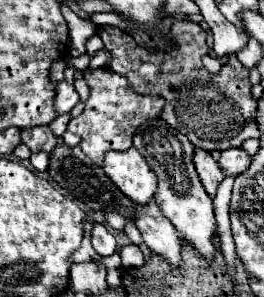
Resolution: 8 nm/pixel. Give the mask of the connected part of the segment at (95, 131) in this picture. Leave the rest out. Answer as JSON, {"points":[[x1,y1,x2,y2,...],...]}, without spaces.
{"points":[[88,68,84,70,84,80,90,88,90,98,86,100,84,112,68,122,68,132,78,134,82,138,78,144,80,150,92,162,102,166,104,154,110,150,118,150,118,152,128,150,132,146,132,136,136,128,146,120,158,118,166,102,160,96,142,96,132,92,128,88,126,78,120,74,108,72,108,68,96,68,96,70]]}

